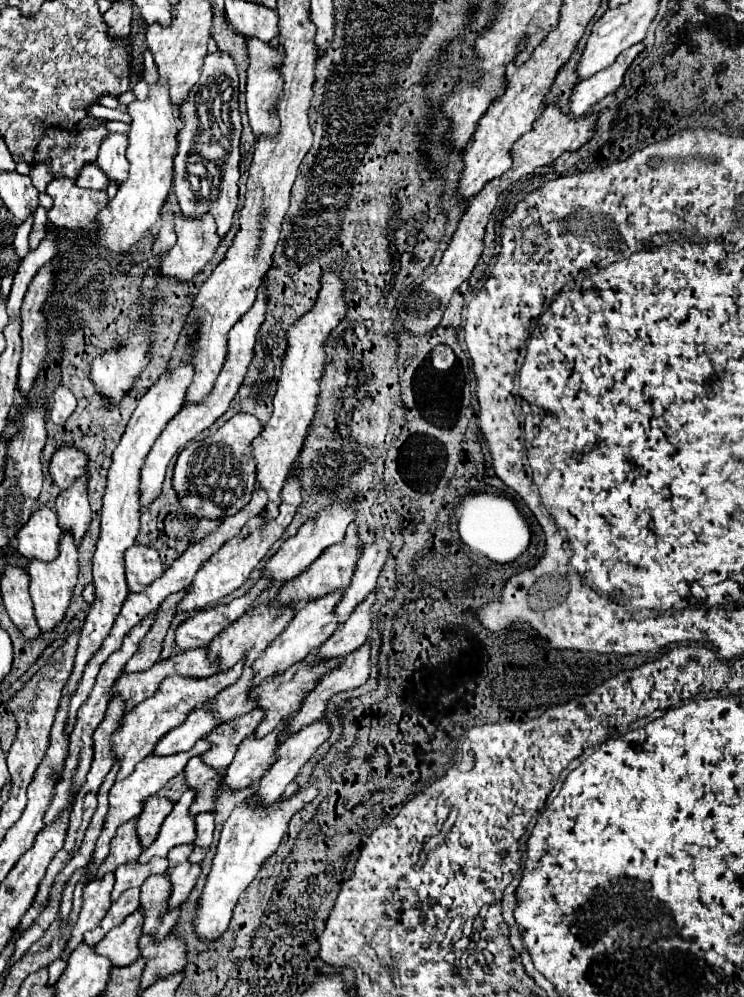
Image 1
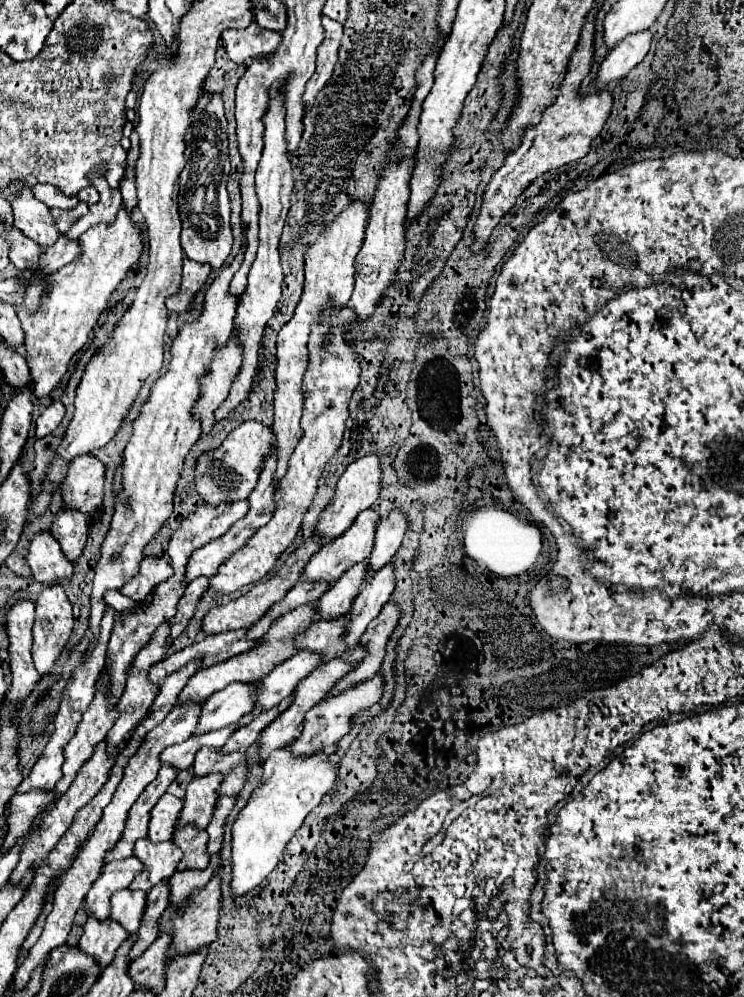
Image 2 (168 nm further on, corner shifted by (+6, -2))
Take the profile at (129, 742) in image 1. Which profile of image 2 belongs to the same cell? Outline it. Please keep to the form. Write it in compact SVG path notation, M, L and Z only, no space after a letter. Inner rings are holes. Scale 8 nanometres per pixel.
M307 604L307 606L301 606L301 608L295 608L291 612L287 612L283 618L275 620L271 624L271 628L259 638L259 646L253 646L249 648L247 652L243 654L237 654L233 658L229 658L227 662L221 662L221 664L215 664L211 668L203 668L203 670L197 670L185 684L185 688L181 690L179 698L177 698L177 706L185 706L185 704L197 704L201 706L215 690L221 690L233 682L243 682L243 684L251 684L255 682L255 678L261 678L263 674L267 674L267 670L271 670L271 666L275 666L275 662L283 662L287 658L291 658L297 650L291 646L291 638L303 634L303 630L309 626L307 624L307 618L311 618L311 606L313 604Z

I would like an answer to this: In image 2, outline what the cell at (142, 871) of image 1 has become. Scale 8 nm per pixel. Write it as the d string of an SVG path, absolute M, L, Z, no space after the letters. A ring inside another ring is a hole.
M147 838L135 842L135 850L133 856L139 858L143 866L143 870L133 878L133 882L129 884L131 890L151 890L151 886L159 884L161 880L169 878L175 868L177 862L181 860L183 852L173 844L173 842L147 842Z

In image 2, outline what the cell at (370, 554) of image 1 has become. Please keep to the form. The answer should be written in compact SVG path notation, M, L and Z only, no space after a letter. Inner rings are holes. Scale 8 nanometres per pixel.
M393 510L385 520L381 520L377 524L373 552L367 558L367 574L369 576L373 576L379 568L389 564L389 560L401 546L405 530L407 530L407 520L399 510Z

